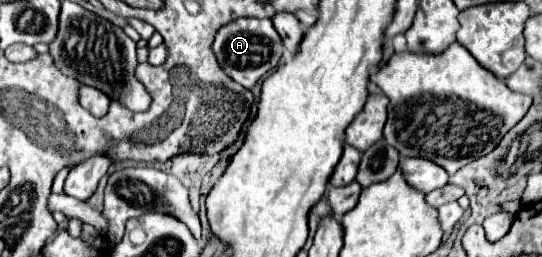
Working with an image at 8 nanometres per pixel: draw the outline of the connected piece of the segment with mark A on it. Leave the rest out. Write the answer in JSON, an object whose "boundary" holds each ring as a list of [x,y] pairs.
{"boundary":[[[241,17],[235,19],[219,29],[213,41],[213,53],[219,59],[221,69],[239,85],[251,89],[261,77],[265,77],[271,69],[277,67],[283,55],[283,43],[277,31],[273,29],[269,19],[255,19],[255,17]]]}

